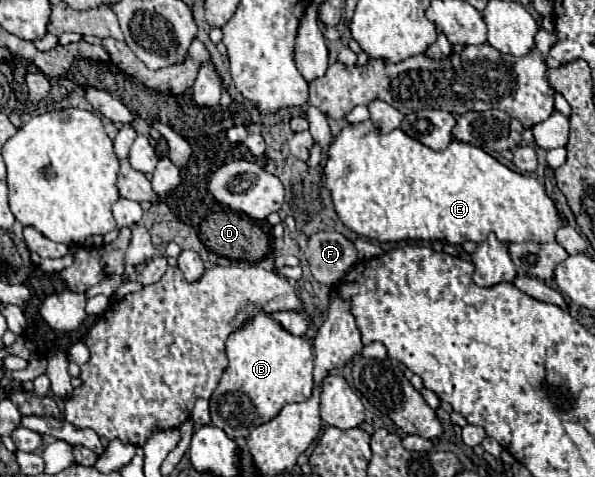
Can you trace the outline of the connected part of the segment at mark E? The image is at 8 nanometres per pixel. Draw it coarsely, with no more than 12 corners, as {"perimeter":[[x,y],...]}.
{"perimeter":[[371,119],[333,139],[323,185],[381,243],[547,243],[535,177]]}

